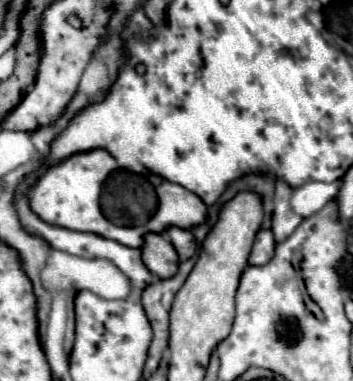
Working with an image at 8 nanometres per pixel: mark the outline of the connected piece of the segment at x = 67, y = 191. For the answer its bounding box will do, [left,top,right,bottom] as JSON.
[27,151,207,247]

